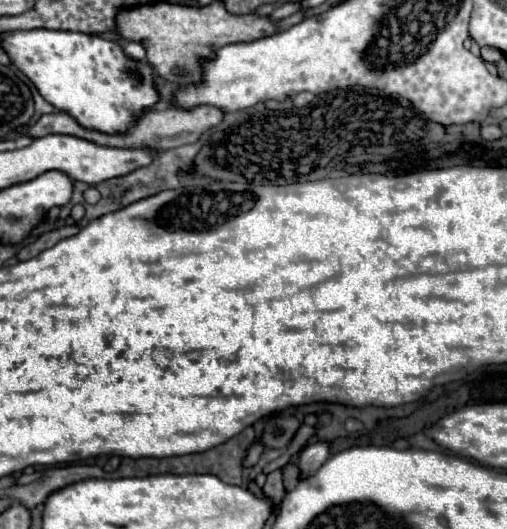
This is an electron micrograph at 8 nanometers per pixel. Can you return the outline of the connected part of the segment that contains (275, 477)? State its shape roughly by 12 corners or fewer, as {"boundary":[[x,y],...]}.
{"boundary":[[282,470],[267,475],[265,496],[279,504],[286,491]]}

